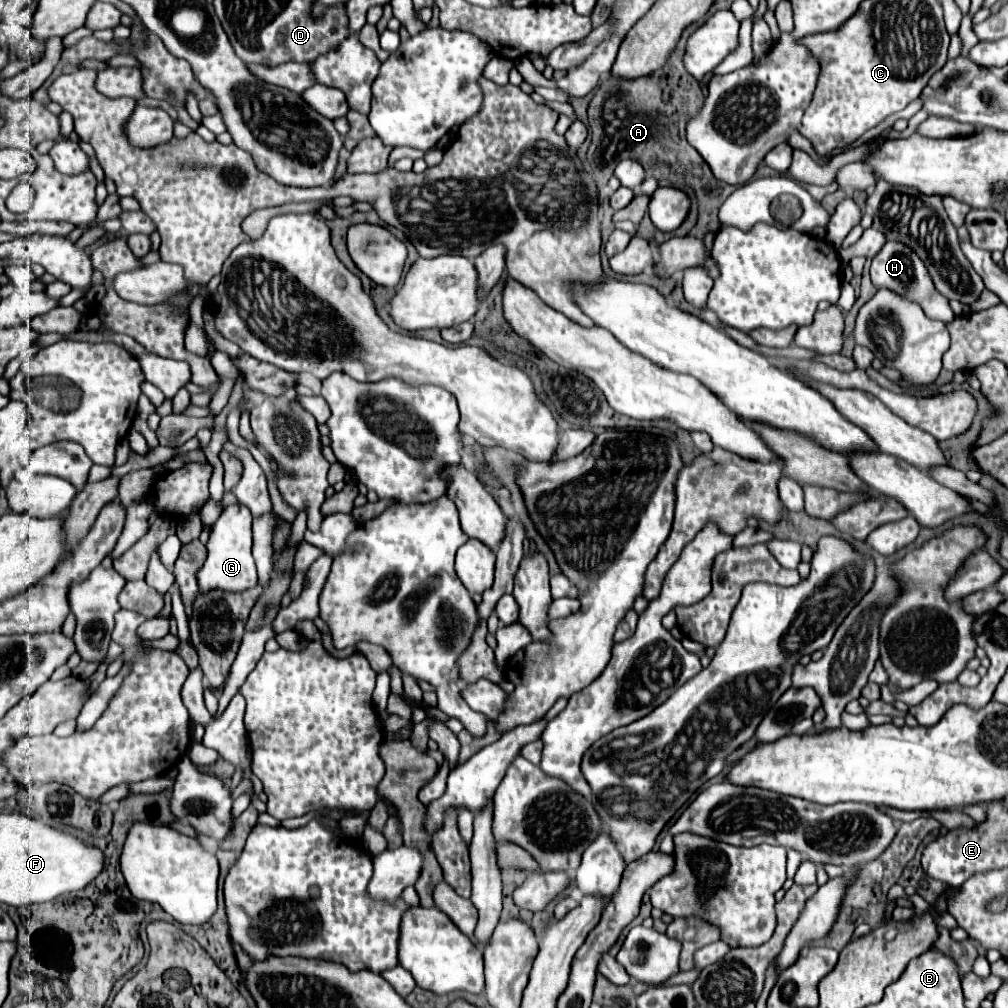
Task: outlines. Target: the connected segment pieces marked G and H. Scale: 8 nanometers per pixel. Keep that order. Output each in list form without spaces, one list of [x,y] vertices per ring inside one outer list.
[[[244,504],[224,508],[220,518],[212,526],[212,534],[206,548],[208,548],[208,558],[196,574],[200,592],[210,592],[210,590],[238,592],[256,586],[258,578],[252,558],[252,514]]]
[[[886,242],[886,246],[872,260],[870,278],[872,278],[872,284],[878,290],[888,288],[888,290],[894,290],[896,294],[902,294],[902,298],[910,298],[912,302],[918,302],[928,318],[942,320],[942,322],[952,322],[954,312],[950,310],[948,298],[938,294],[938,290],[934,288],[932,278],[930,278],[930,274],[926,270],[924,262],[908,246],[904,246],[900,242]]]

